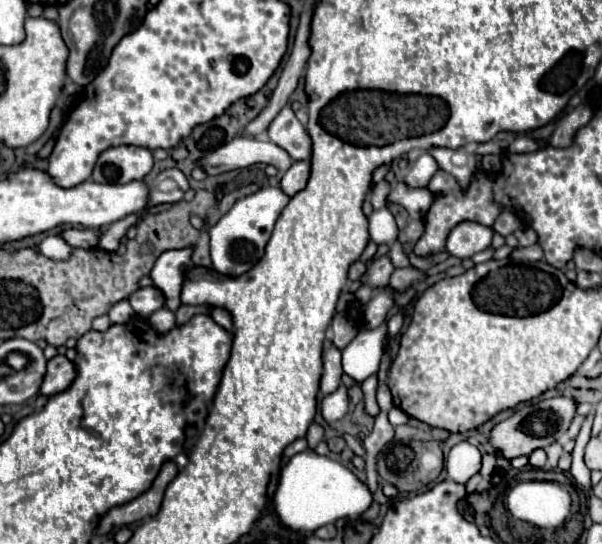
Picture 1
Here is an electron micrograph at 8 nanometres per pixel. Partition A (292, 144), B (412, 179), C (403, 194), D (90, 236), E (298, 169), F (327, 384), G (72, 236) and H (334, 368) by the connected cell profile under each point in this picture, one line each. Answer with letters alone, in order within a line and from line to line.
A
B
C
D G
E
F H

